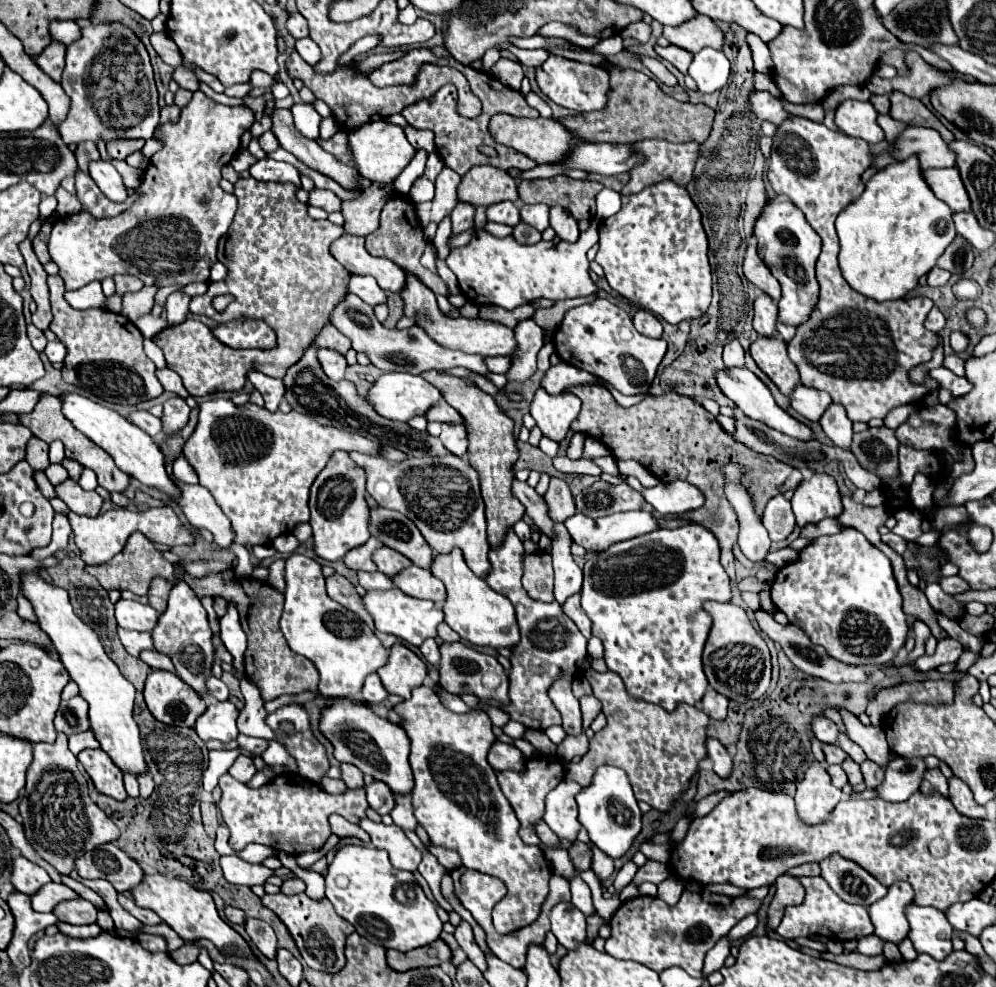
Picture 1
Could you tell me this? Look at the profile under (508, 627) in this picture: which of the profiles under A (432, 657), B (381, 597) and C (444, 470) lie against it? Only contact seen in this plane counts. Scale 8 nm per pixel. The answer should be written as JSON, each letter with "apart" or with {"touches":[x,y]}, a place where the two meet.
{"A":"apart","B":{"touches":[443,613]},"C":{"touches":[463,560]}}

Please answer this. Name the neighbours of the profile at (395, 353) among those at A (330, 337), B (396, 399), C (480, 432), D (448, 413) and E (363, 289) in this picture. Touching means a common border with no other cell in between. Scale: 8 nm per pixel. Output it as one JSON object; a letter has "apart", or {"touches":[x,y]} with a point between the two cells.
{"A":{"touches":[342,333]},"B":{"touches":[401,372]},"C":{"touches":[432,370]},"D":"apart","E":{"touches":[362,300]}}

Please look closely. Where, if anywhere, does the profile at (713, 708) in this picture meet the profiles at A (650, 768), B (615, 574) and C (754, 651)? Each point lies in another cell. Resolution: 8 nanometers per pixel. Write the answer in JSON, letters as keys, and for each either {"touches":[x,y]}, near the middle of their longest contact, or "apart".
{"A":{"touches":[704,712]},"B":{"touches":[703,695]},"C":{"touches":[719,693]}}

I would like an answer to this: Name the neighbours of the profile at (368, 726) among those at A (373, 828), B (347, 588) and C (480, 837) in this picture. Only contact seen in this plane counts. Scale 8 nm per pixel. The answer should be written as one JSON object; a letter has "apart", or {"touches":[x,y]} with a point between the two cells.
{"A":"apart","B":"apart","C":{"touches":[408,757]}}

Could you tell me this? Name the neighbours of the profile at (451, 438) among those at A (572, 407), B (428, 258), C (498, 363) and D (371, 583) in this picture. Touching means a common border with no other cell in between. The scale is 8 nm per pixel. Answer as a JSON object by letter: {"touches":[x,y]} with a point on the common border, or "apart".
{"A":"apart","B":"apart","C":"apart","D":"apart"}

